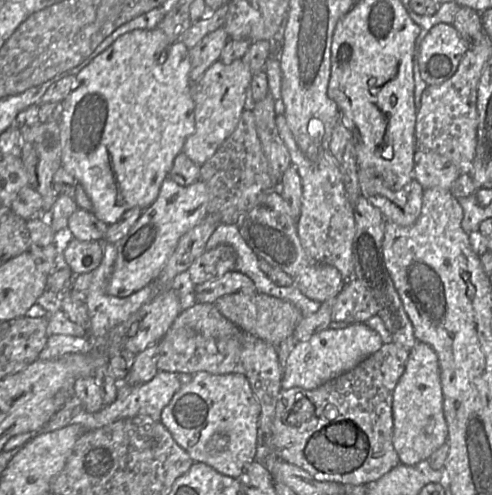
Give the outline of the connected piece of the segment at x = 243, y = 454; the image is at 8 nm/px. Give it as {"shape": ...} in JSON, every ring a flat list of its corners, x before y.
{"shape":[[198,372,193,376,190,383,180,388,162,410,161,423,194,462,205,463,219,473,237,479,244,468,256,460,259,417,260,404,245,375]]}

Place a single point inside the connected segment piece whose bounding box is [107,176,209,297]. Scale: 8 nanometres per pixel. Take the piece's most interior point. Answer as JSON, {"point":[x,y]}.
{"point":[142,254]}

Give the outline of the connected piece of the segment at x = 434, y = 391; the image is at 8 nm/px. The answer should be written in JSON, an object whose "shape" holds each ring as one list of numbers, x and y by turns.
{"shape":[[417,341,410,351,405,371,393,393,393,446,400,462,416,465,427,459,446,441,448,426,443,411,443,393,440,366,435,350,422,341]]}

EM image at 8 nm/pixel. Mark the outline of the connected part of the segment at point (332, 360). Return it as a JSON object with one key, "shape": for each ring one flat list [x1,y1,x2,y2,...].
{"shape":[[349,323,346,328,327,328,307,341,296,342,283,368,281,388,313,390,355,368,383,346,380,335,365,323]]}

